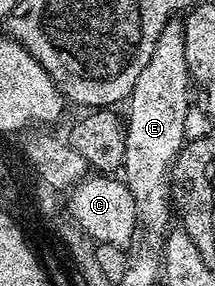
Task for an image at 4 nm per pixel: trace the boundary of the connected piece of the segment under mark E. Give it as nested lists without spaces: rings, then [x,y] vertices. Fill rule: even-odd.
[[[173,17],[168,20],[162,29],[155,44],[154,52],[150,55],[150,61],[145,70],[138,77],[128,98],[130,109],[126,115],[126,155],[124,156],[124,168],[122,170],[124,182],[135,199],[136,212],[141,222],[152,231],[162,230],[168,223],[168,215],[172,212],[171,205],[171,170],[177,155],[186,141],[185,121],[188,118],[188,110],[192,103],[188,97],[192,92],[192,80],[189,69],[186,67],[185,29],[181,18]]]

